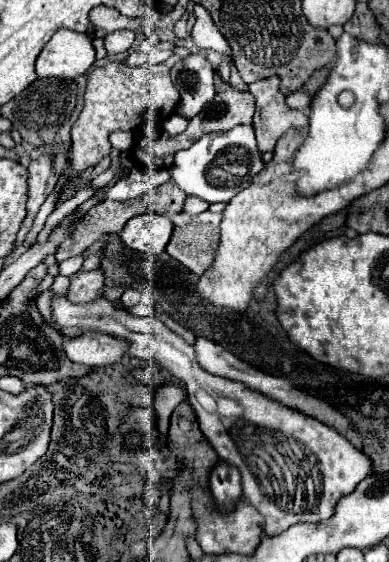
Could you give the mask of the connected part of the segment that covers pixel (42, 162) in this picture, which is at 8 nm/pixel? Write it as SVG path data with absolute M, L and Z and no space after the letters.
M38 158L28 166L28 202L26 202L26 218L16 236L16 246L20 246L26 234L32 228L32 222L38 214L38 208L44 204L48 194L54 190L58 174L52 170L52 158Z

